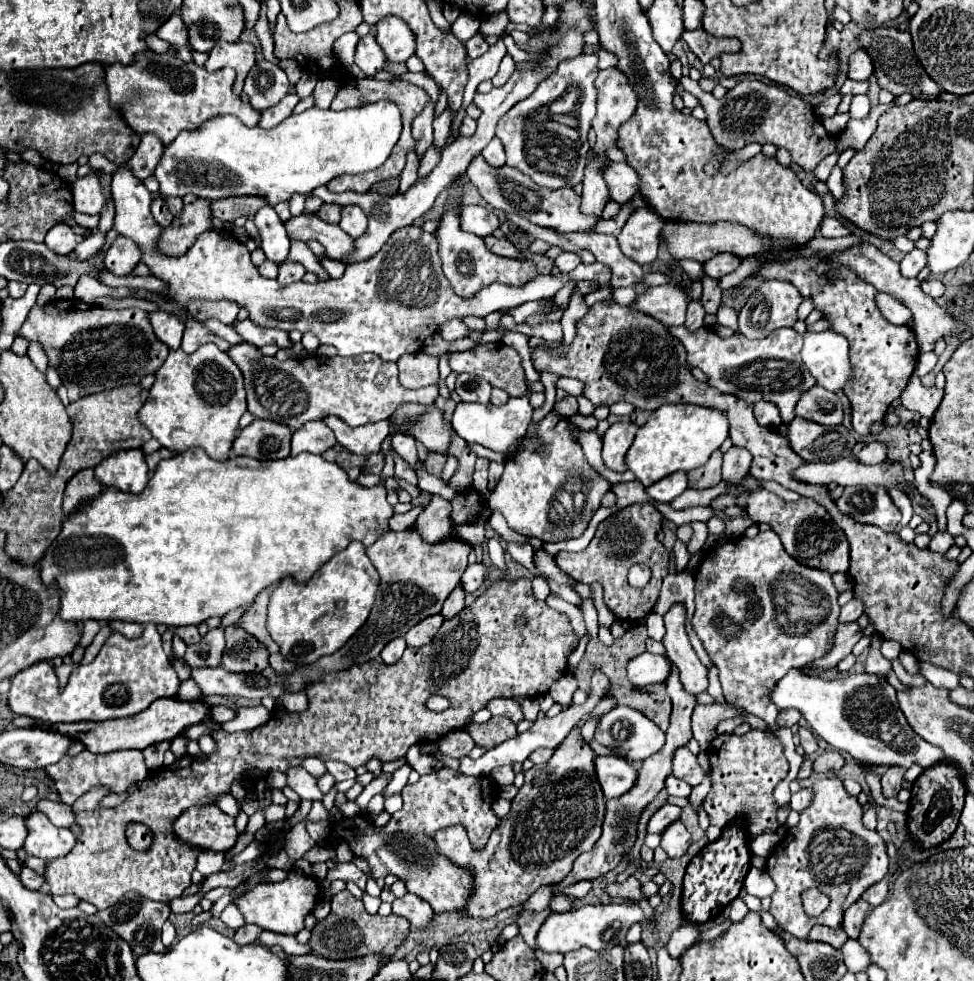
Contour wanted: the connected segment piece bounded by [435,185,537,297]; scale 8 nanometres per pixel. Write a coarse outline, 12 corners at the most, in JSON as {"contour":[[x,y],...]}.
{"contour":[[463,187],[449,191],[437,227],[443,273],[471,297],[493,281],[525,285],[527,259],[493,255],[459,227]]}

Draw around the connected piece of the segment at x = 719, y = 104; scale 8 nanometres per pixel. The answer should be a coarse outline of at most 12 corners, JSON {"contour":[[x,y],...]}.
{"contour":[[681,77],[719,147],[751,141],[803,171],[863,149],[887,105],[829,135],[811,103],[757,79],[723,99]]}

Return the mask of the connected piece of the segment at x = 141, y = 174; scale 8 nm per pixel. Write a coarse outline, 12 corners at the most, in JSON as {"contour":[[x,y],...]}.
{"contour":[[147,133],[141,137],[131,161],[135,177],[153,175],[163,143]]}

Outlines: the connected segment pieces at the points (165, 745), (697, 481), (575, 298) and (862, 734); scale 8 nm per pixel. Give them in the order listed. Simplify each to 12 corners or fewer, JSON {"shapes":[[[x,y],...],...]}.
{"shapes":[[[171,741],[149,745],[143,751],[149,771],[163,765]],[[715,451],[703,467],[687,473],[691,489],[722,481],[723,453]],[[571,291],[567,311],[561,319],[563,345],[575,337],[575,321],[587,313],[585,295]],[[877,675],[775,685],[815,735],[863,767],[955,763]]]}

